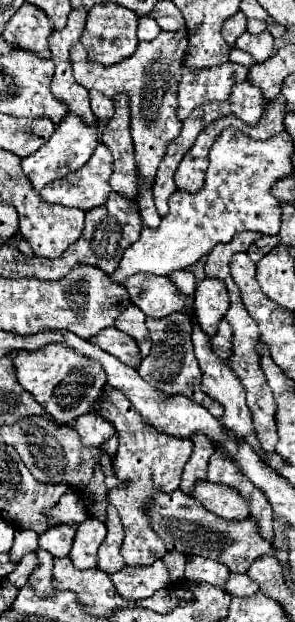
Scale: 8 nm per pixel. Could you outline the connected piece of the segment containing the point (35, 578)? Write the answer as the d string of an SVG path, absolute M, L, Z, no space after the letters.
M36 550L36 556L38 556L38 566L36 570L28 576L28 584L34 588L36 594L40 596L54 596L58 590L54 586L54 578L52 578L52 554L46 554L44 550Z

